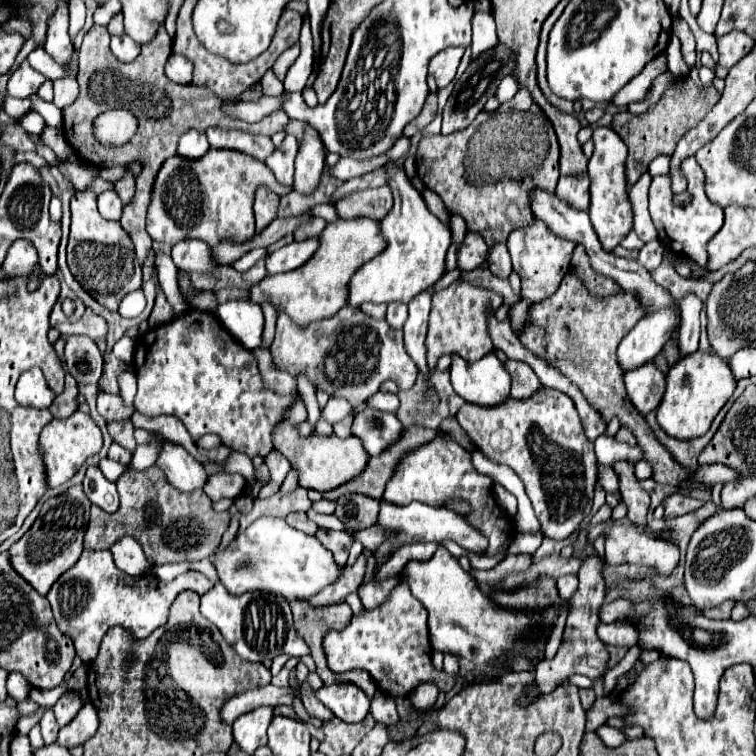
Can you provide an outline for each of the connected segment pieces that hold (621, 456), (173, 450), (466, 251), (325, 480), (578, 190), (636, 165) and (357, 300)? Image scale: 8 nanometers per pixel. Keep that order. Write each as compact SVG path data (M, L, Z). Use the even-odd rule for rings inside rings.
M599 436L593 444L595 444L595 454L599 464L613 466L615 460L627 460L627 462L641 460L641 452L637 448L629 448L627 444L617 444L613 438L607 436Z
M135 428L134 437L139 446L155 444L159 448L159 456L155 464L165 472L169 484L173 484L175 488L183 492L191 492L205 484L207 472L181 444L175 444L163 438L161 434L149 432L145 428Z
M467 230L461 248L457 248L457 266L461 270L475 270L485 260L487 260L487 244L483 236Z
M296 398L293 405L286 412L283 421L278 424L272 432L274 449L277 449L299 470L299 484L303 488L315 488L319 492L333 490L355 476L359 476L369 462L369 454L365 452L361 440L357 436L339 438L339 436L311 436L311 438L299 438L297 434L296 421L305 421L308 413L301 398Z
M561 176L557 184L557 196L569 206L587 210L589 208L589 178L587 176Z
M681 78L663 94L659 104L649 108L645 114L635 116L629 110L615 114L611 128L621 136L621 140L629 148L627 162L625 162L627 184L635 184L655 156L673 154L673 148L677 146L677 142L689 132L689 128L697 126L705 118L705 114L717 104L717 100L719 100L719 94L714 86L701 90L691 78Z
M387 162L383 170L387 174L387 184L393 186L395 198L389 214L379 220L379 228L387 242L387 248L373 260L365 262L363 268L357 268L357 274L351 276L347 288L347 304L353 308L359 308L363 302L411 302L413 296L431 288L439 280L445 270L445 252L451 244L449 228L435 214L429 212L421 194L411 186L411 180L407 178L403 166Z

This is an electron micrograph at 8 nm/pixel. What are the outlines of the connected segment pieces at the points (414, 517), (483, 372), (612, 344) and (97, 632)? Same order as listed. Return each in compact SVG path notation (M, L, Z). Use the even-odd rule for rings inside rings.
M379 500L379 516L377 516L377 526L383 528L387 532L385 544L381 544L381 548L377 548L377 552L373 552L377 562L383 562L391 556L393 548L397 544L415 544L415 542L445 542L445 540L453 540L459 546L473 550L473 552L485 552L487 548L487 540L483 534L479 534L475 528L471 528L463 516L459 516L457 512L449 510L449 508L433 508L429 504L421 504L421 502L411 502L409 506L395 506L389 504L387 500Z
M495 352L485 354L477 362L451 354L451 384L465 402L495 406L509 396L511 380Z
M567 272L555 296L543 300L541 304L529 306L527 320L517 336L521 344L525 344L525 348L541 356L563 376L567 376L583 392L589 404L593 404L593 408L597 408L597 412L605 416L605 422L609 422L611 418L619 418L621 426L627 426L633 432L633 436L637 438L637 448L645 452L643 460L649 460L653 464L653 478L657 482L671 486L689 486L689 482L685 480L689 478L691 470L679 466L671 458L671 454L661 448L661 444L645 424L645 418L631 406L623 386L623 370L617 364L617 344L643 316L643 308L633 294L623 292L609 298L595 298L585 290L581 280L573 272Z
M83 550L79 562L69 568L47 592L47 600L59 630L75 642L75 650L81 660L93 662L109 628L131 628L137 638L147 638L157 626L167 622L169 606L178 594L185 590L205 594L209 588L213 588L213 582L209 578L205 580L201 572L185 572L165 584L151 574L127 576L115 566L109 550Z

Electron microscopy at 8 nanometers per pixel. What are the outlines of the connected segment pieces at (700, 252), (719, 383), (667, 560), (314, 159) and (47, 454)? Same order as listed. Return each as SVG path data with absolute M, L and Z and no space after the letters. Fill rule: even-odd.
M689 156L687 160L681 162L681 172L683 172L683 176L687 180L687 192L689 192L691 200L687 204L675 204L669 174L655 176L653 182L651 182L651 188L649 188L649 212L651 212L651 218L653 218L655 226L657 226L661 244L671 252L677 252L677 254L683 252L685 256L691 256L701 268L705 268L707 260L709 260L707 242L723 226L723 208L713 204L709 200L709 196L705 194L705 172L697 164L695 156ZM681 246L689 246L689 248L681 248Z
M693 352L693 356L685 356L685 360L673 364L667 374L667 390L655 410L657 424L677 440L693 440L703 436L711 428L717 412L731 398L735 384L737 380L733 378L727 360L717 354Z
M609 526L605 530L605 560L607 564L637 564L669 576L679 564L679 546L671 540L639 534L635 528Z
M307 128L305 138L295 158L295 184L293 190L299 194L313 194L325 166L325 148L315 128Z
M77 410L73 412L73 416L61 420L61 418L53 418L39 436L39 454L43 456L43 464L45 464L45 478L47 478L47 486L55 488L61 486L63 482L67 482L81 466L83 462L97 454L103 446L103 436L99 426L91 420L89 414Z

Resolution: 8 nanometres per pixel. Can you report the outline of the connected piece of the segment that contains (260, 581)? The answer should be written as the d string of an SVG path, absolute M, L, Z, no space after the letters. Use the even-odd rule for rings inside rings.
M259 518L255 520L243 534L239 534L223 552L215 556L215 570L219 574L221 584L231 594L243 594L249 590L265 590L285 596L285 600L309 600L311 596L319 594L323 588L333 584L337 576L341 576L343 568L333 560L333 554L315 538L305 532L291 528L281 518Z

